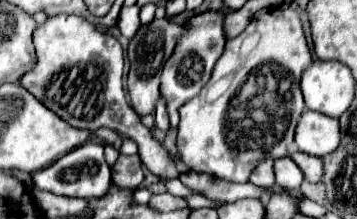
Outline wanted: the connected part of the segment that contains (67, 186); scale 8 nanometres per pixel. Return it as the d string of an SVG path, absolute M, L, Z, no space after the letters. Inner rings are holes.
M88 141L82 147L74 149L72 153L64 155L50 167L36 171L32 175L32 181L38 189L50 191L54 195L66 195L66 197L84 197L84 199L98 199L104 197L104 193L110 189L110 167L104 161L104 147L100 143Z

